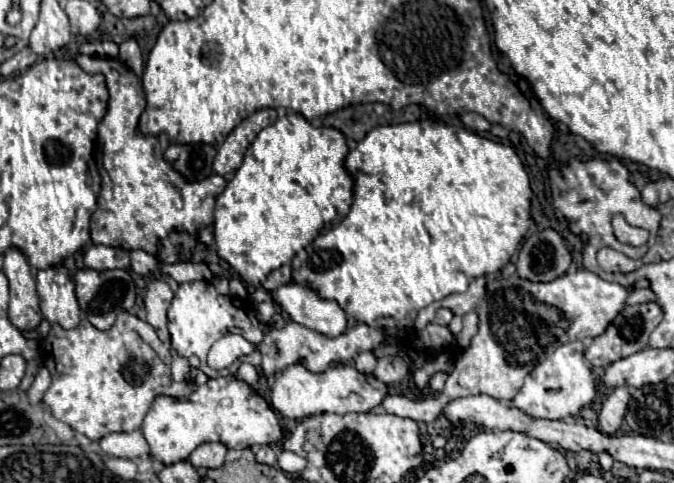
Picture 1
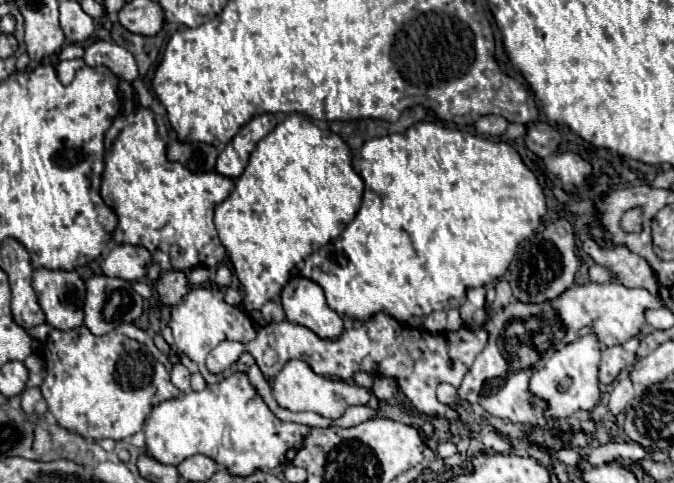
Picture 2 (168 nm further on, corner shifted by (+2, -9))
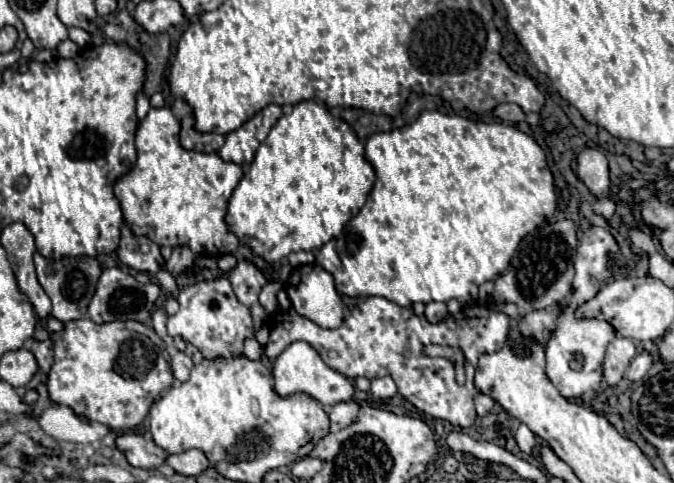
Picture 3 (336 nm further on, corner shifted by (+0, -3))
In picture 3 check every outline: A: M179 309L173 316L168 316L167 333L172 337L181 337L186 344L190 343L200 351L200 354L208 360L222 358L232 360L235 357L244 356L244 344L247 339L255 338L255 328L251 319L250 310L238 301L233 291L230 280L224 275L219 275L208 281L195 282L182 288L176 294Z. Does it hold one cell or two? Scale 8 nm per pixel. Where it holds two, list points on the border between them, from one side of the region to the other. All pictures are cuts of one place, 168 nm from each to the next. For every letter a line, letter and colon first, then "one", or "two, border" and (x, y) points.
A: one

